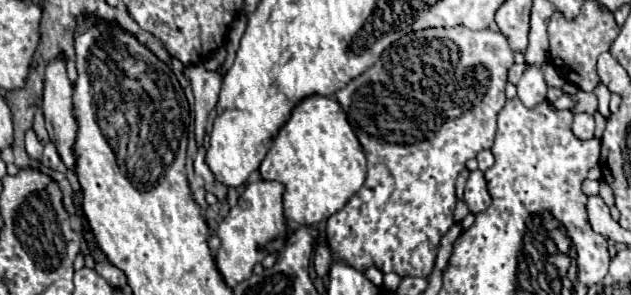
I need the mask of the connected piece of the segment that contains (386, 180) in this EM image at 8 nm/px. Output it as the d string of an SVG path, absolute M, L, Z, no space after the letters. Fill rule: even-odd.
M465 26L425 28L417 34L405 34L367 72L337 90L335 96L367 156L367 178L363 188L327 220L327 242L335 262L347 260L361 272L367 266L377 266L383 272L393 270L401 278L431 274L439 240L453 224L457 174L479 150L493 146L497 114L507 100L505 82L511 66L513 52L507 38L497 30L469 30ZM477 66L483 66L489 74L487 84L481 82L485 88L481 92L475 90L473 70Z

